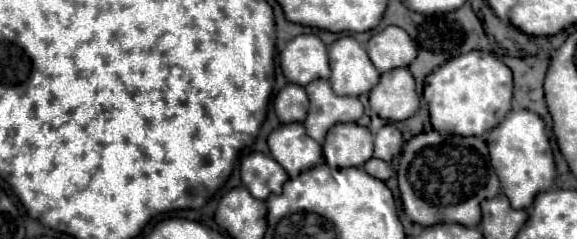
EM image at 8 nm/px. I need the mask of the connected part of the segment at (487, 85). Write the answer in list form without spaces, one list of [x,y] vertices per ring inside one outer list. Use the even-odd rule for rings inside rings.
[[[470,51],[454,57],[440,65],[434,73],[426,77],[424,99],[430,109],[430,121],[442,135],[460,137],[480,137],[482,133],[494,129],[502,117],[510,111],[512,101],[512,71],[486,51]]]

